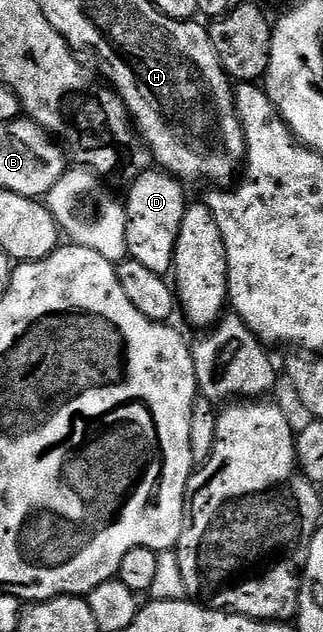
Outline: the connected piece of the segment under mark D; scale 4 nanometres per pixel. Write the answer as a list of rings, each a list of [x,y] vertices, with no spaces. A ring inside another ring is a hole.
[[[163,170],[141,172],[135,180],[136,185],[129,190],[126,199],[128,254],[131,259],[142,262],[142,266],[154,270],[154,274],[167,277],[173,271],[176,259],[176,243],[186,207],[185,185]]]

